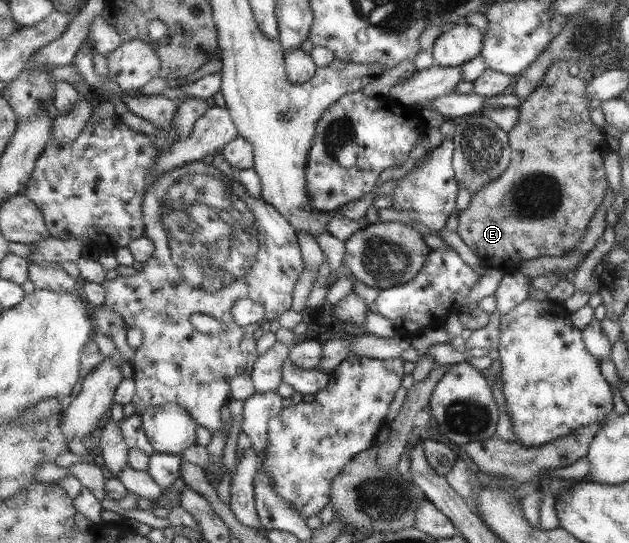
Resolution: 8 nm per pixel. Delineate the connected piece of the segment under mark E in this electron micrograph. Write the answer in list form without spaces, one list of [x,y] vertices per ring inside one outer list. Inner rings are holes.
[[[564,60],[554,64],[548,74],[544,78],[542,85],[532,94],[527,97],[525,102],[519,108],[520,119],[514,126],[514,129],[509,132],[509,140],[513,149],[511,155],[510,167],[497,179],[489,181],[480,191],[477,191],[471,199],[471,203],[467,209],[458,211],[459,224],[456,232],[471,251],[482,261],[482,265],[486,268],[498,269],[504,275],[513,274],[518,271],[525,261],[532,261],[544,256],[564,257],[566,254],[575,251],[575,247],[579,245],[584,234],[588,231],[592,219],[600,210],[600,206],[604,204],[607,197],[607,191],[610,188],[610,181],[605,166],[606,156],[611,153],[608,148],[608,137],[604,137],[603,128],[596,126],[590,121],[590,98],[587,96],[586,90],[588,82],[581,77],[572,76],[568,73],[568,68],[572,63],[564,62]]]

